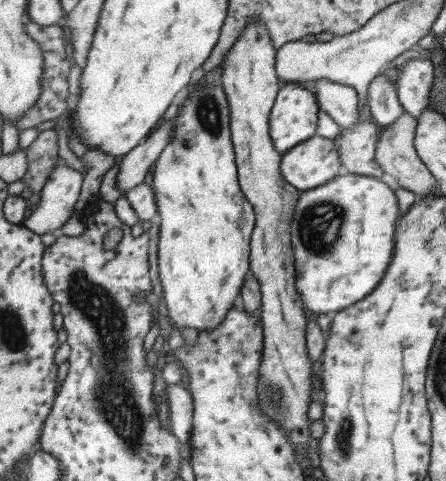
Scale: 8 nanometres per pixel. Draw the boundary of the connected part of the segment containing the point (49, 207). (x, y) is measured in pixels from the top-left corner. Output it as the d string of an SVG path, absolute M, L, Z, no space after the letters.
M69 165L56 166L41 193L37 209L23 225L39 235L59 232L61 227L69 222L73 210L76 210L84 179L83 173Z

